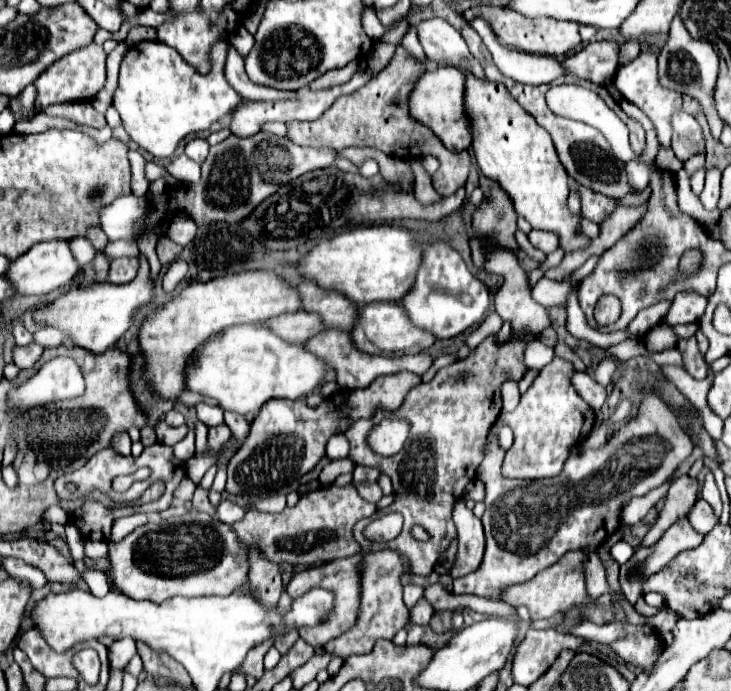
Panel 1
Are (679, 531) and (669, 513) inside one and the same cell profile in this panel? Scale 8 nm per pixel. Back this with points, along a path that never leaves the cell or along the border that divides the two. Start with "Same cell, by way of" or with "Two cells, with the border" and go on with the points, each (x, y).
Two cells, with the border (639, 547), (648, 547), (656, 544), (674, 522), (677, 522), (682, 516), (688, 515)

